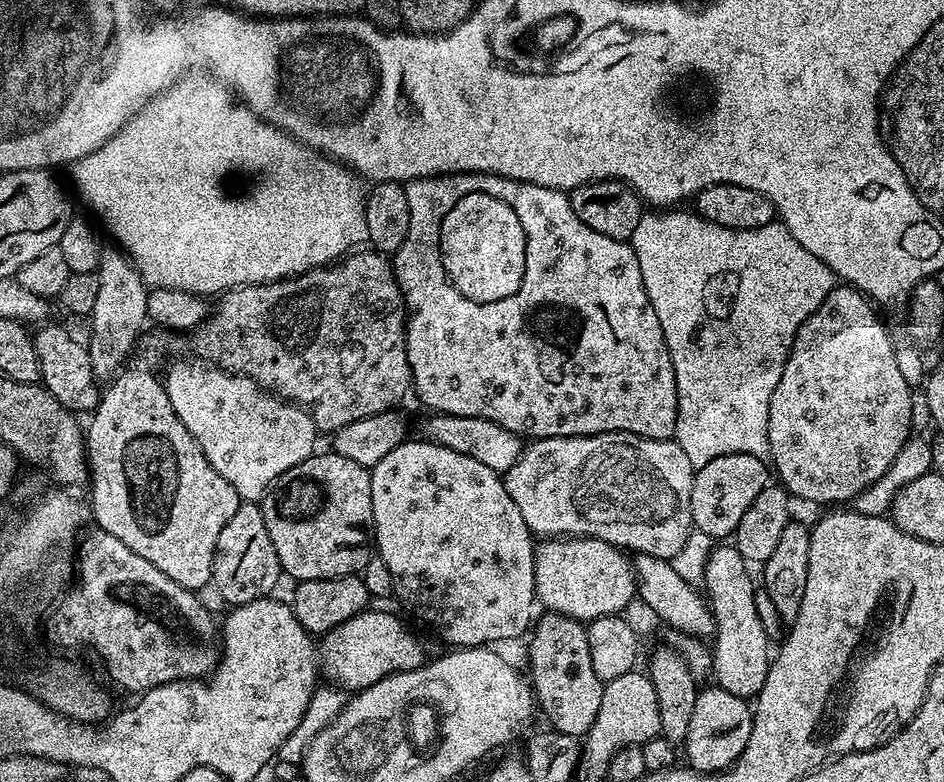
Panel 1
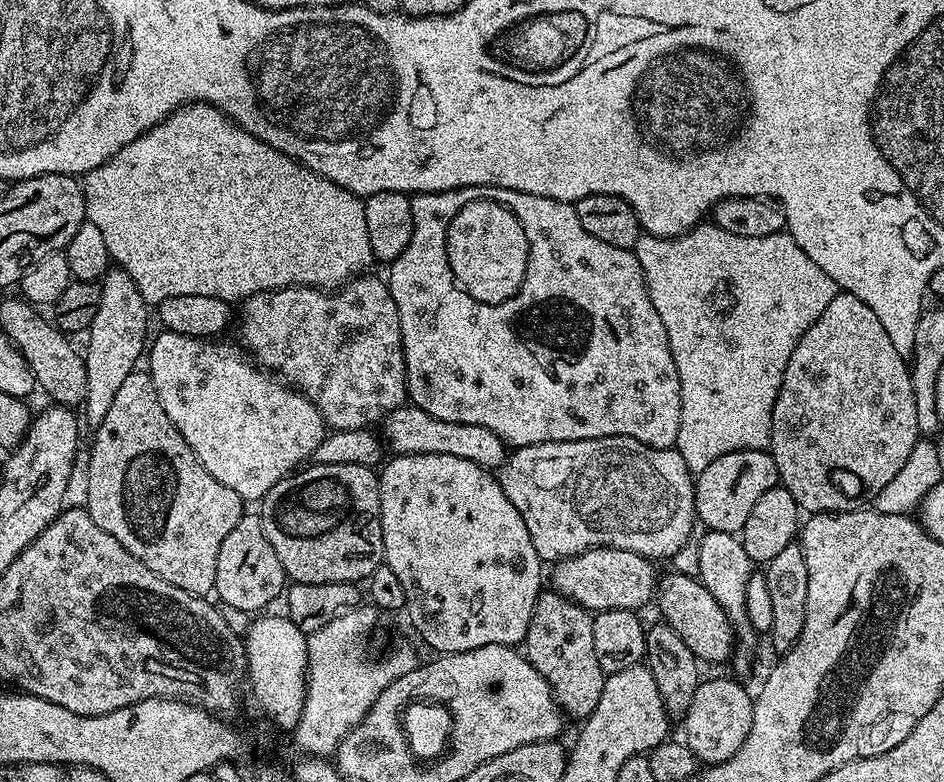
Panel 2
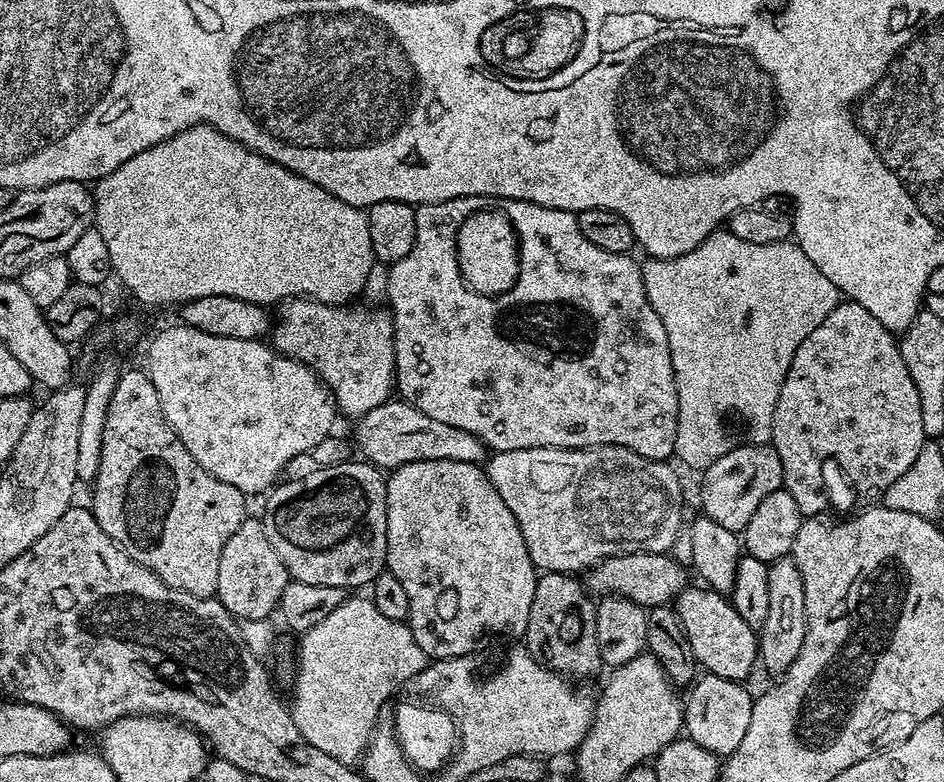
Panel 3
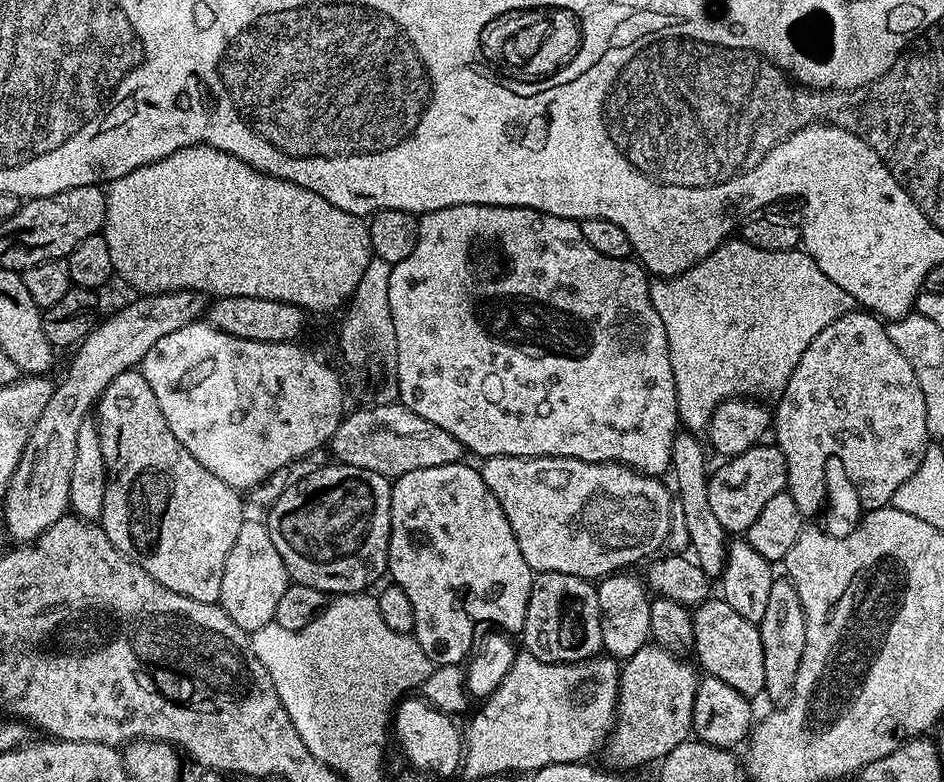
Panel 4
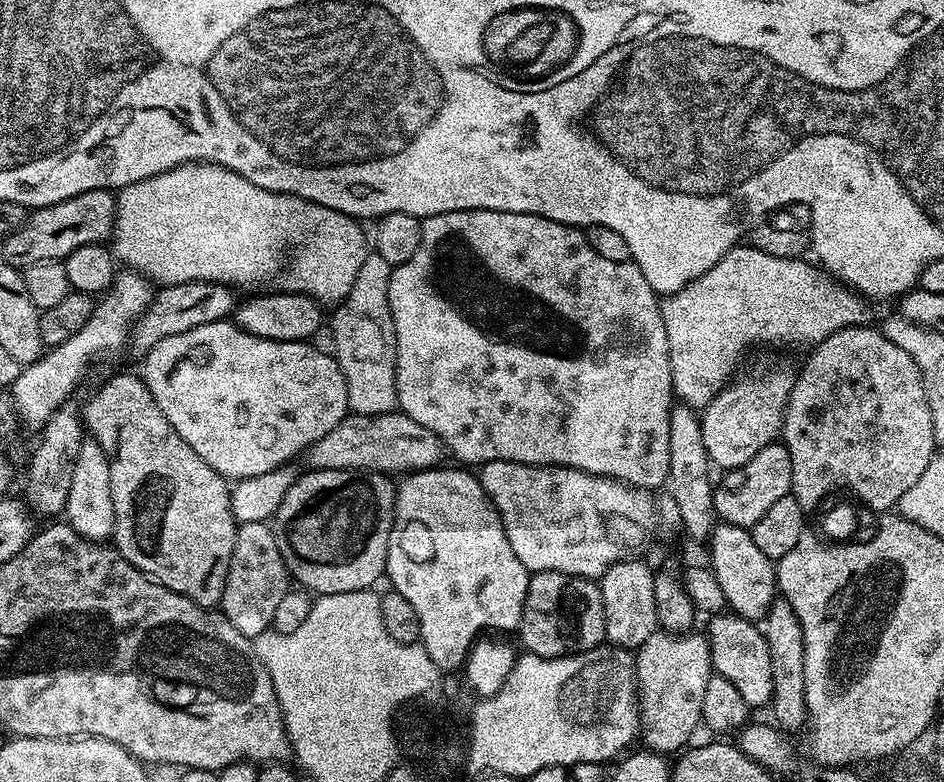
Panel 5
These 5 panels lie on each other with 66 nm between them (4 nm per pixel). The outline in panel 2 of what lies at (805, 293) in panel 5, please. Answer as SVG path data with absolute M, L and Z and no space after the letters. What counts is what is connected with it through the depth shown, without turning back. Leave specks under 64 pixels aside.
M701 222L690 232L685 232L683 236L671 237L671 240L661 241L661 246L637 245L635 248L636 257L641 261L650 259L656 260L660 256L660 264L644 264L644 275L648 283L648 293L650 302L654 302L654 310L658 310L658 318L666 326L666 334L670 342L670 354L674 358L674 366L678 370L678 382L680 383L680 397L682 398L682 422L678 422L678 438L675 449L682 454L682 462L686 462L688 471L699 474L710 466L717 458L722 458L722 454L730 454L738 450L758 450L767 449L772 438L772 411L774 402L778 398L778 390L782 386L782 378L786 374L786 366L790 362L790 354L794 354L794 346L822 318L822 310L830 306L830 302L835 298L838 291L836 283L826 274L826 270L821 270L819 266L798 246L798 242L787 231L778 234L766 234L762 238L746 238L742 234L730 234L730 230L722 230L711 222Z

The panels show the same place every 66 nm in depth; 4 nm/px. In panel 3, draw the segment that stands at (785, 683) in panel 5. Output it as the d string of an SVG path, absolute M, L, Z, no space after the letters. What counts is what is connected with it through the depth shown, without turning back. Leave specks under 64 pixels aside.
M791 555L783 556L781 560L773 560L768 564L768 577L766 578L768 597L770 598L770 611L766 614L766 622L758 630L758 660L772 678L783 676L790 666L794 666L794 658L802 650L802 642L806 642L806 590L802 590L802 570L798 570Z

